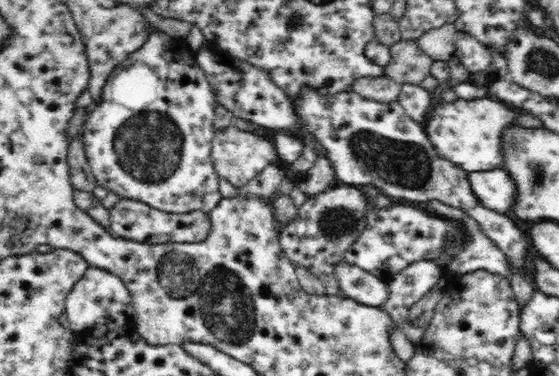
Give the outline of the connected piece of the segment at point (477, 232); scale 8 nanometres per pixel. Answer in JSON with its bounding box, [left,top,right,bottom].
[418,200,511,277]

